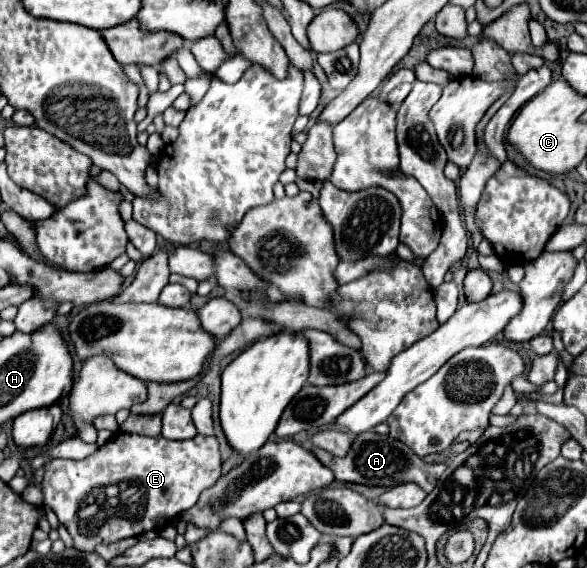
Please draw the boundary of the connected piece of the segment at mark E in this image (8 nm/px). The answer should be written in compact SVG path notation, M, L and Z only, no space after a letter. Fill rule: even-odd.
M120 432L108 444L98 448L84 460L64 460L56 458L44 464L44 480L42 494L44 504L54 510L60 524L66 526L70 536L74 538L74 548L92 552L96 544L116 542L130 536L140 536L148 530L162 530L172 518L180 512L192 508L200 498L202 490L212 486L216 478L222 474L222 458L218 440L212 436L194 436L192 440L172 442L162 436L138 436Z

